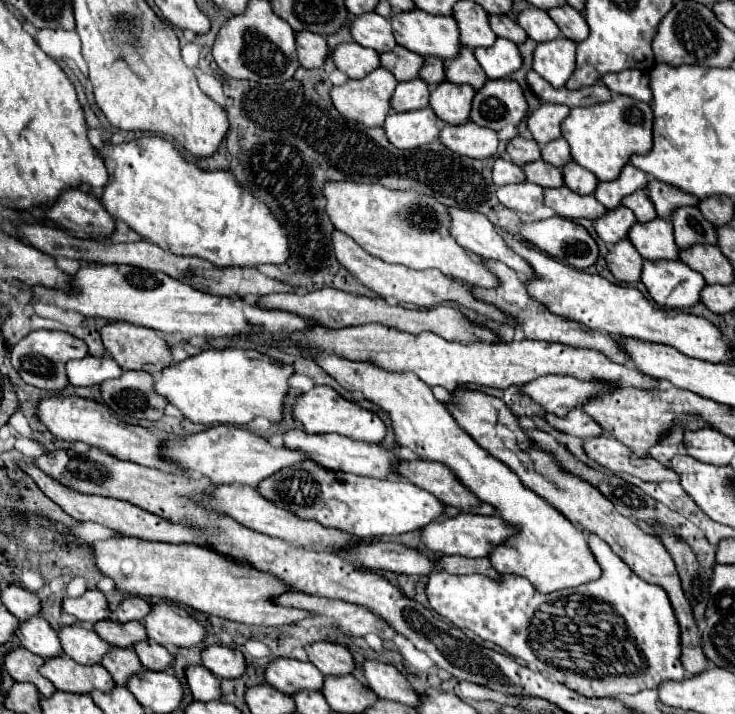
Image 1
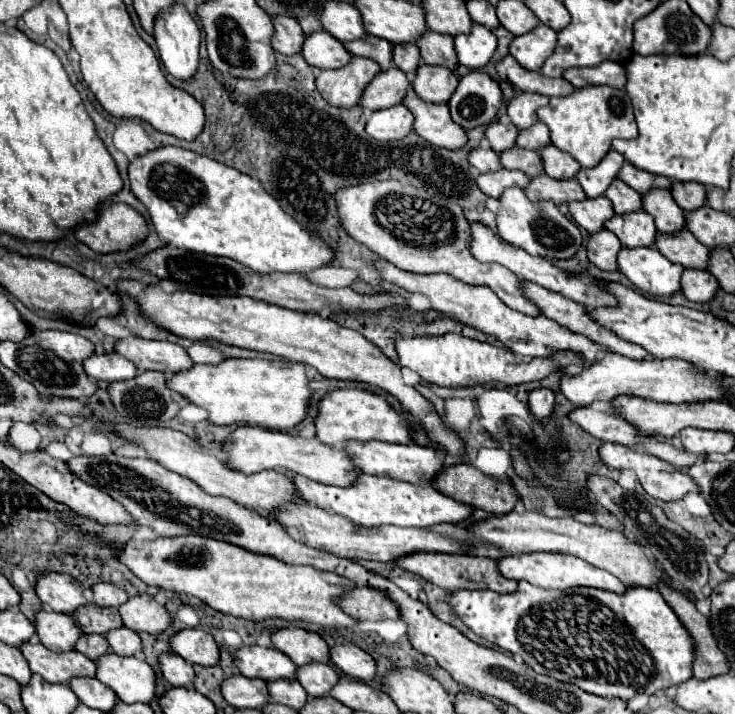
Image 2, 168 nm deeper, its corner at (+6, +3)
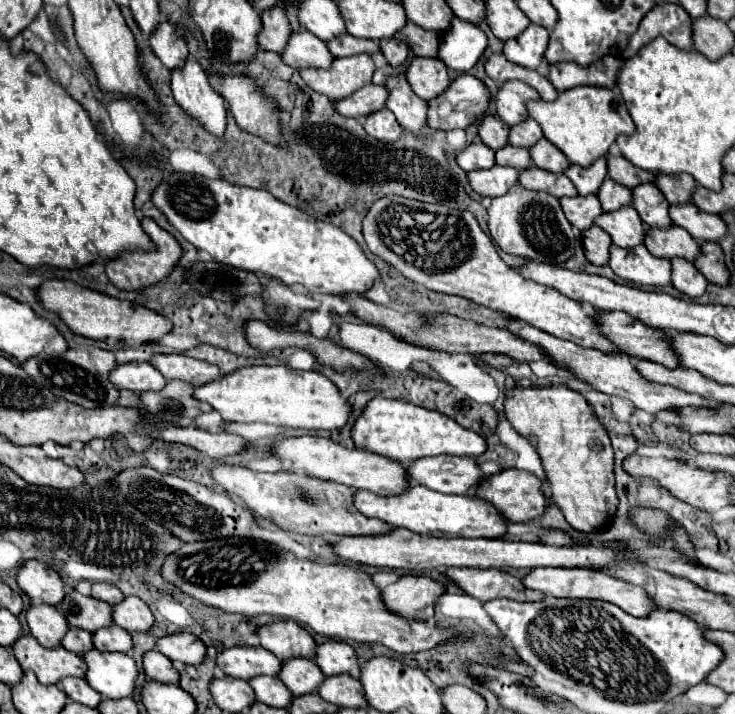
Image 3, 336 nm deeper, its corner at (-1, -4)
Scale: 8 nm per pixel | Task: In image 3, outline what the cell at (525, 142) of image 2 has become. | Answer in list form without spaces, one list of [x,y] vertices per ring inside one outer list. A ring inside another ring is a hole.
[[[526,118],[522,124],[510,126],[510,136],[508,142],[512,146],[520,146],[520,148],[530,148],[534,146],[538,140],[542,138],[542,128],[536,124],[536,120]]]

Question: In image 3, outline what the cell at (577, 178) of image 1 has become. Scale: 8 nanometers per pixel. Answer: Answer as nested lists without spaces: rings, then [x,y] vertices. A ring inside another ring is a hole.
[[[540,138],[536,146],[528,148],[528,152],[532,156],[534,166],[538,166],[542,170],[548,170],[548,172],[558,174],[558,172],[564,172],[570,166],[568,158],[552,142],[548,142],[544,138]]]

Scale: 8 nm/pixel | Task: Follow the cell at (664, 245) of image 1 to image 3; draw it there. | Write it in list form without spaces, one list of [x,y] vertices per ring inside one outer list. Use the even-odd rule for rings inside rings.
[[[632,206],[618,208],[616,212],[602,212],[594,224],[608,232],[612,242],[620,248],[634,248],[644,242],[644,224]]]

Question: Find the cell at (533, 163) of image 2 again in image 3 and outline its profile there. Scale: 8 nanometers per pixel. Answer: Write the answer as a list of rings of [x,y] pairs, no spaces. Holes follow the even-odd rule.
[[[506,144],[504,148],[496,150],[496,164],[500,164],[500,166],[512,166],[516,170],[526,170],[526,168],[532,166],[532,160],[530,160],[528,150]]]

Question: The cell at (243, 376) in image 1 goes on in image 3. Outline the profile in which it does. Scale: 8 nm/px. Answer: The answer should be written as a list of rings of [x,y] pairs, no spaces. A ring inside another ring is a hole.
[[[286,364],[238,368],[226,378],[196,388],[194,398],[208,402],[226,422],[266,422],[304,430],[342,428],[352,414],[352,404],[340,396],[340,390],[324,374],[292,370]]]

